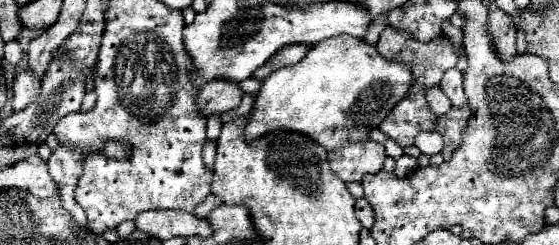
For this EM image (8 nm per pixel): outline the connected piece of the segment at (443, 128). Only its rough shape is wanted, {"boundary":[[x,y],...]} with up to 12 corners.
{"boundary":[[452,107],[436,119],[444,159],[462,143],[470,109]]}

